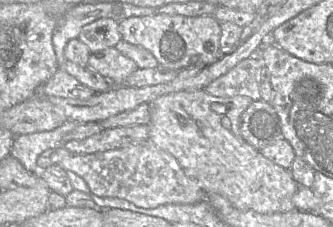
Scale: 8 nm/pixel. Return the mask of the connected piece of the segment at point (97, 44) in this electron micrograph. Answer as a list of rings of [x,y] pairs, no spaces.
[[[111,18],[97,19],[85,25],[78,36],[89,49],[90,53],[100,51],[108,47],[115,47],[122,39],[118,22]]]

